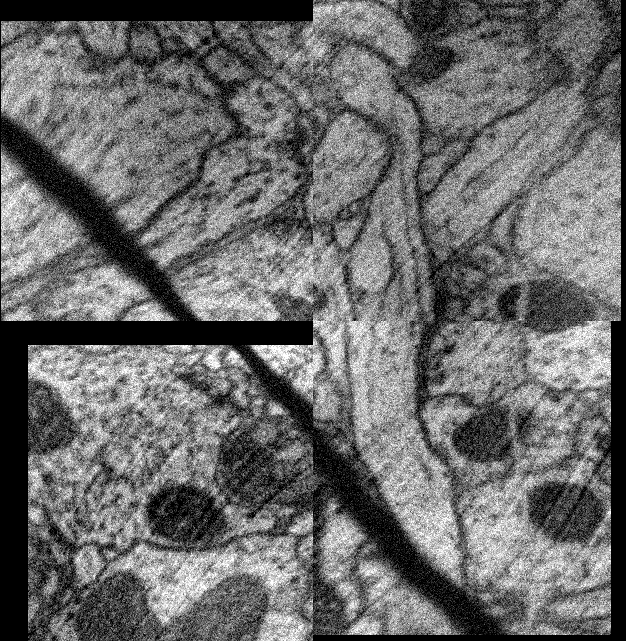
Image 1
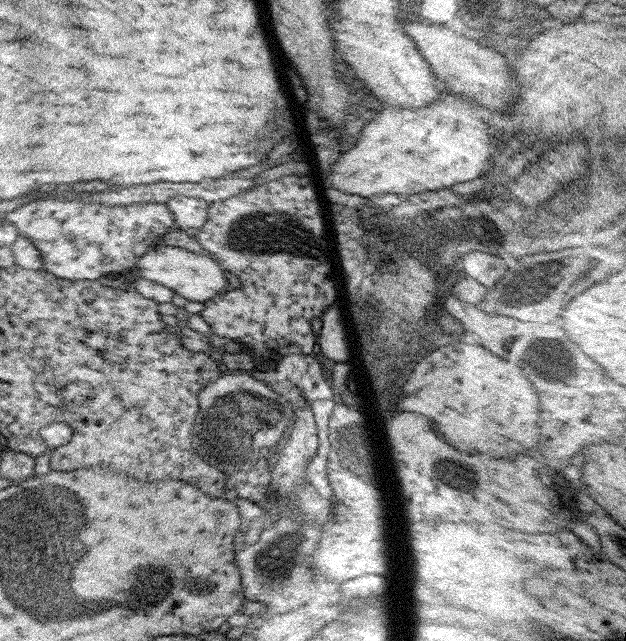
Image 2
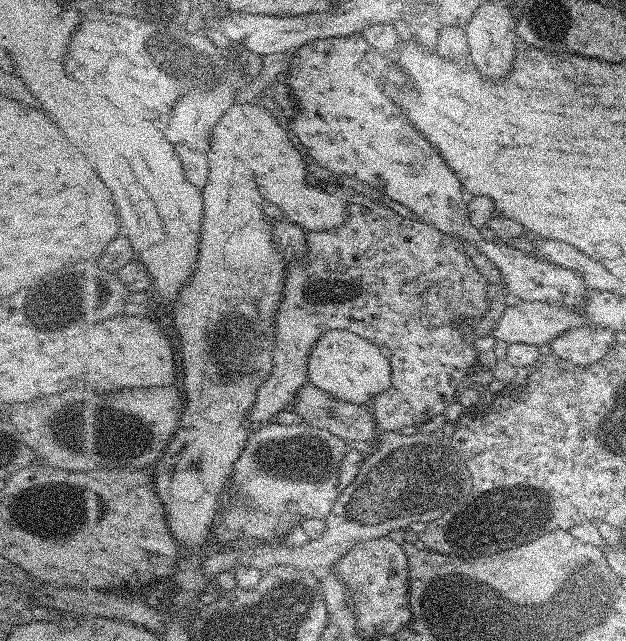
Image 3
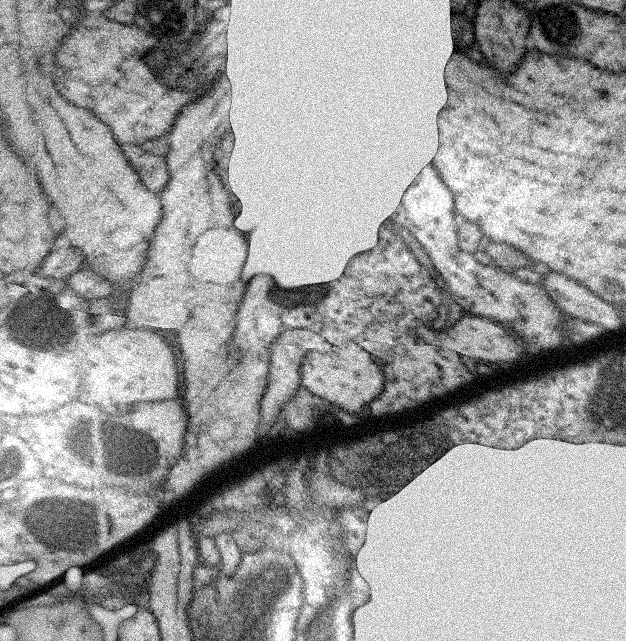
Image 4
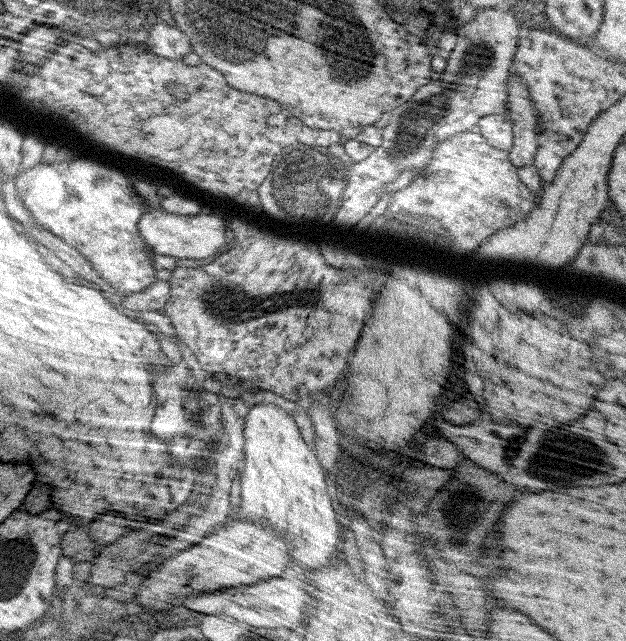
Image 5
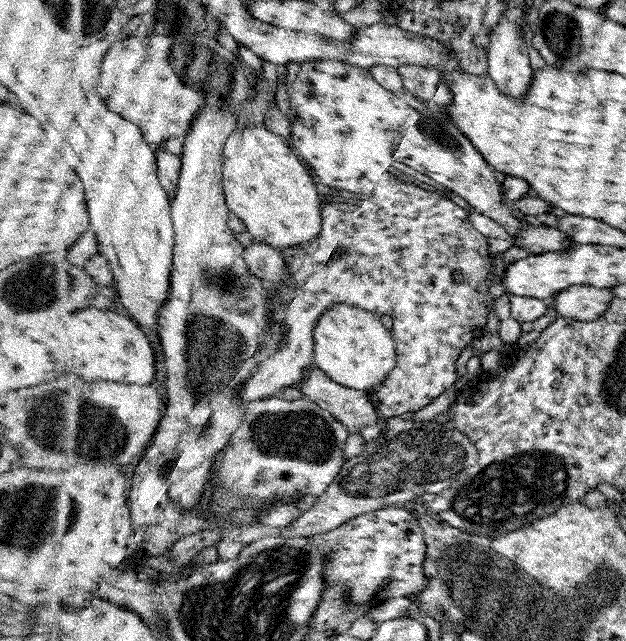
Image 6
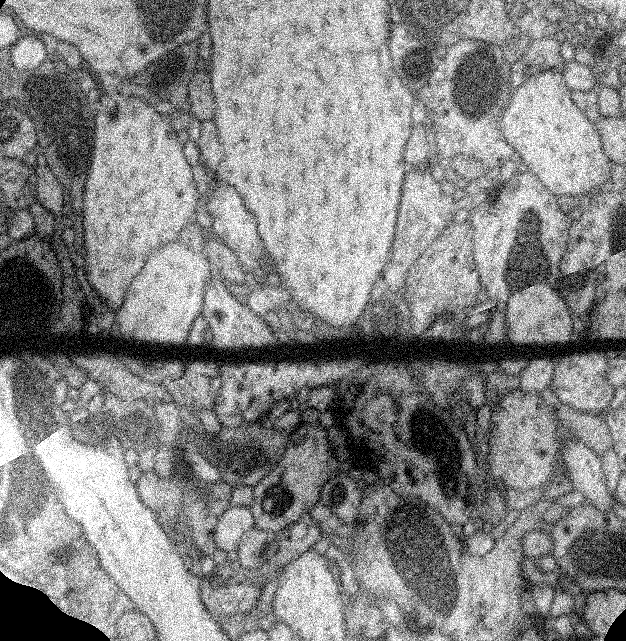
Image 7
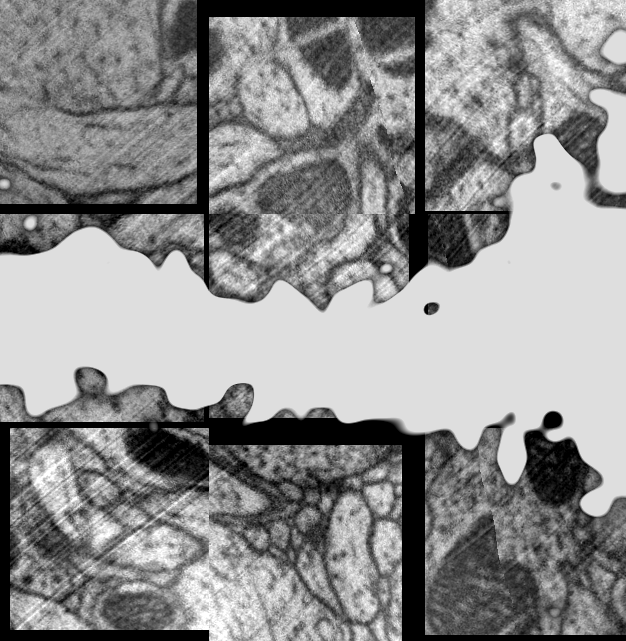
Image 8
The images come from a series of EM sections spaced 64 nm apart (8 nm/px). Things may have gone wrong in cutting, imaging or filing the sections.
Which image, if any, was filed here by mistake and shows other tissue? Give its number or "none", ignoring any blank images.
7

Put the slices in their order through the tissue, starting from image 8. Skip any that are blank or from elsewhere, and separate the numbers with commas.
8, 6, 3, 4, 1, 5, 2

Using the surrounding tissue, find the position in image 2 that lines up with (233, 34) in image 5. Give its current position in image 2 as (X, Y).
(46, 515)

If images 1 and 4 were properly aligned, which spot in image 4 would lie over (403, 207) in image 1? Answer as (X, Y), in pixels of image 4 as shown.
(182, 206)

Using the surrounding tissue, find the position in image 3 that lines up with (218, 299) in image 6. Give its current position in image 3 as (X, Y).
(245, 287)

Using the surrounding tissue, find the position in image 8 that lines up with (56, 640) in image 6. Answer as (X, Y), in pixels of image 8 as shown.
(538, 5)

